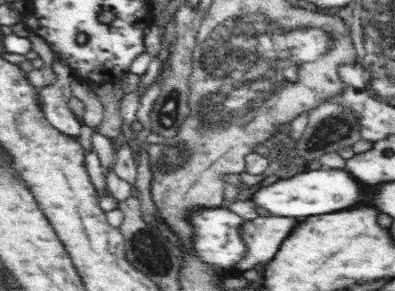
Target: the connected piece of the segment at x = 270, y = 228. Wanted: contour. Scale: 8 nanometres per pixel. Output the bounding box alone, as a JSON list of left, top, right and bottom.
[236,217,298,274]

